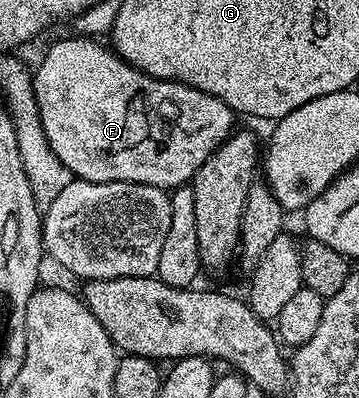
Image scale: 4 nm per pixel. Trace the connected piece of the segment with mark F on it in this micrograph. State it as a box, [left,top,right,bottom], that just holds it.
[33,37,237,189]

